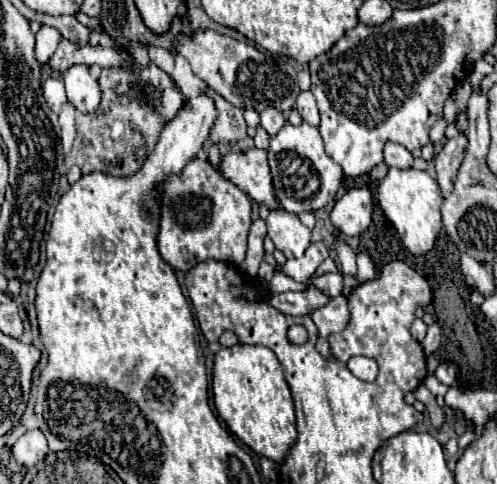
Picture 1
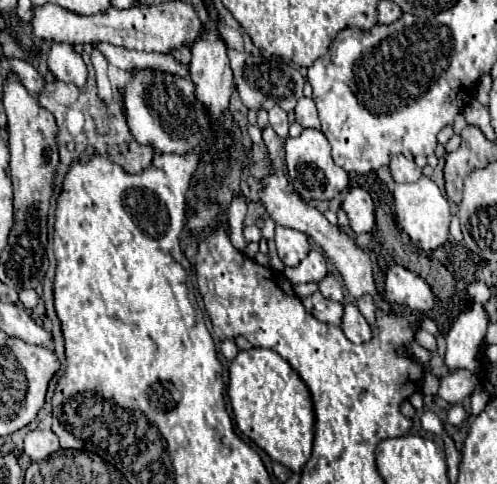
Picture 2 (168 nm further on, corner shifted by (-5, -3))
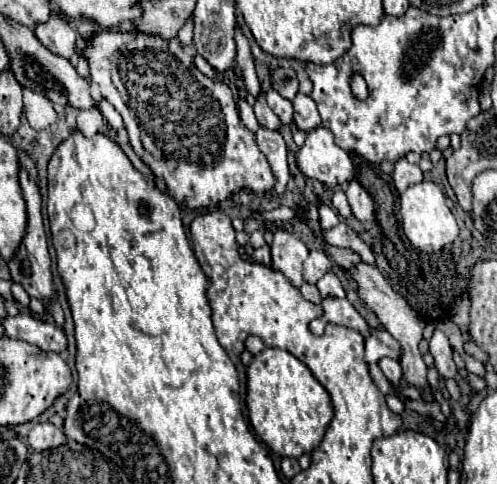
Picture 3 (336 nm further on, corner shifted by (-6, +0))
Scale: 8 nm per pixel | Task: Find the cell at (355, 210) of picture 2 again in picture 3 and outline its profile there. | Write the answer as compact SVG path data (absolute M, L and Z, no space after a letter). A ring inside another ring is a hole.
M349 182L349 188L345 190L347 194L347 200L349 200L349 206L353 210L353 216L359 220L359 222L367 222L373 218L373 210L375 210L375 204L373 204L373 198L367 194L367 190L357 182Z

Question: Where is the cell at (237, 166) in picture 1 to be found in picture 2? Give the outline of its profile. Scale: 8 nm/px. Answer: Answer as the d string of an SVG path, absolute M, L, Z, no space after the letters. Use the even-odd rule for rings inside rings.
M270 125L262 129L262 137L264 137L264 143L268 145L268 153L270 153L270 159L274 161L274 169L276 169L274 175L270 175L268 179L264 179L264 189L260 191L260 199L262 199L262 203L264 203L266 211L268 211L268 215L274 219L274 223L278 223L278 225L282 225L282 227L290 227L290 229L302 231L302 233L306 233L308 237L312 237L314 243L326 253L326 257L332 261L332 265L334 265L334 267L338 269L338 273L342 275L350 297L360 299L360 297L364 297L364 295L370 295L372 301L374 301L374 305L376 305L376 309L380 309L380 311L384 311L384 313L392 313L388 301L384 301L384 297L382 297L380 291L376 289L370 257L368 257L338 225L328 223L328 219L326 219L320 211L308 207L308 205L298 197L298 193L290 187L290 183L288 183L288 179L284 177L284 173L280 173L280 171L282 171L282 159L280 159L282 139L274 133L274 129L272 129Z

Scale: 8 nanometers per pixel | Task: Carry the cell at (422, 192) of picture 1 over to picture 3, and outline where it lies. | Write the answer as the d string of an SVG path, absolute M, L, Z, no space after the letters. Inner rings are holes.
M423 180L419 184L409 186L403 194L401 194L401 222L403 222L403 232L409 238L409 242L423 250L423 252L439 252L443 246L451 244L457 236L459 236L459 228L455 222L455 216L451 214L451 210L445 204L445 196L439 188L439 184L435 184L433 180Z

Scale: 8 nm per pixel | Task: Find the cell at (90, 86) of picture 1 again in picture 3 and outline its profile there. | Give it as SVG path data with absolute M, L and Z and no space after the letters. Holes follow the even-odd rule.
M53 14L49 22L37 26L37 38L53 54L59 54L59 56L75 62L75 56L77 56L77 32L67 22L63 22L59 18L59 14Z

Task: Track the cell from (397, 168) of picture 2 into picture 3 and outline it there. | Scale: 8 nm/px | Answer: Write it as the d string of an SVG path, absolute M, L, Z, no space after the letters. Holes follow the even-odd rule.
M405 158L397 160L395 162L395 170L393 170L393 184L399 192L403 192L407 186L415 184L415 182L421 182L423 180L423 172L417 164L411 164L407 162Z

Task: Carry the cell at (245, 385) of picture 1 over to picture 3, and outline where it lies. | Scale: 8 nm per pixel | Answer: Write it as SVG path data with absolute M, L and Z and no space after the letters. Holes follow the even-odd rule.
M265 348L247 366L245 404L255 434L279 456L299 458L313 452L333 416L331 400L311 370L281 348Z

